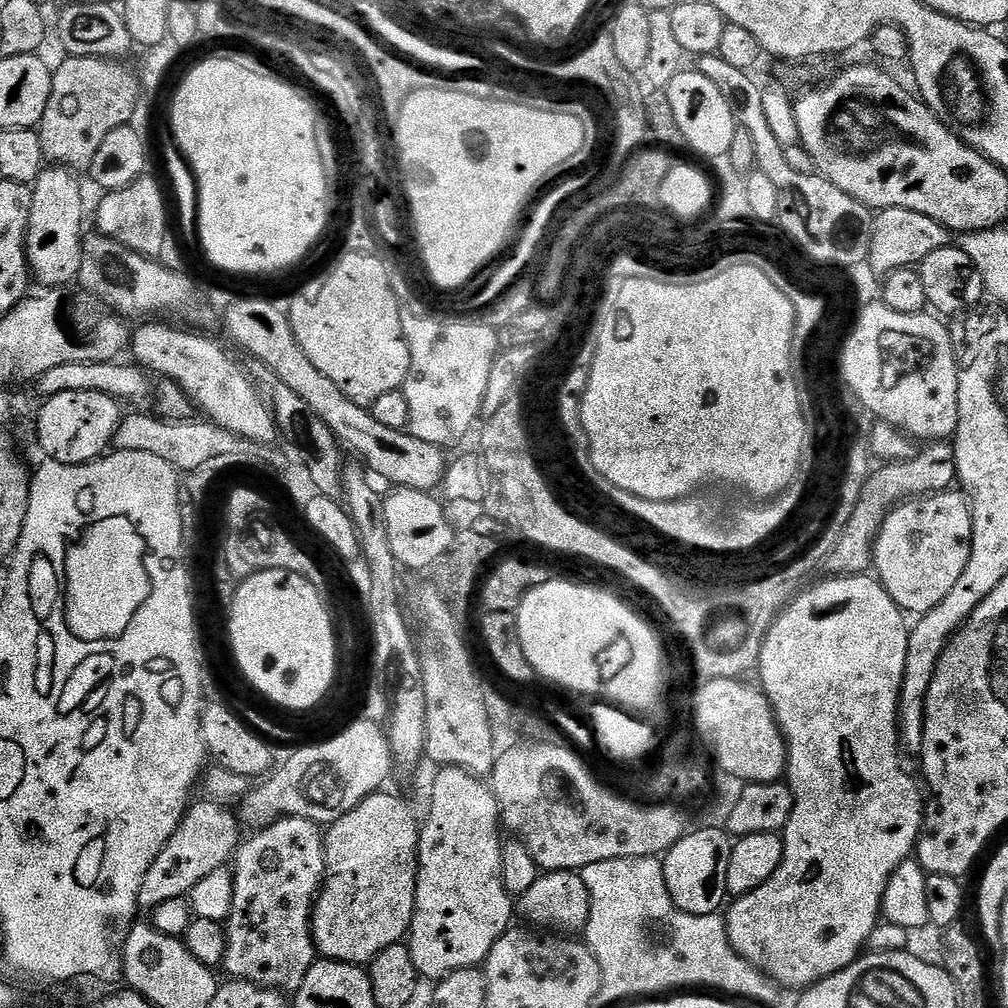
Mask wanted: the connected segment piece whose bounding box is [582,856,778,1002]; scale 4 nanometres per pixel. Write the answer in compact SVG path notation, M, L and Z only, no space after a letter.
M643 856L633 860L607 860L582 869L589 890L589 920L586 943L600 963L602 1002L624 996L627 992L645 992L665 988L668 984L692 984L692 980L708 980L708 984L724 984L736 992L752 992L752 996L769 996L778 991L777 985L732 948L728 926L723 915L695 916L678 910L670 890L666 890L664 865L659 859Z

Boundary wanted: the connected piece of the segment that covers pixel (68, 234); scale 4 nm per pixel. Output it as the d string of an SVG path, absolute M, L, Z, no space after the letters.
M48 166L31 185L32 205L28 223L28 266L31 275L45 289L73 283L84 263L84 192L75 171L63 166Z

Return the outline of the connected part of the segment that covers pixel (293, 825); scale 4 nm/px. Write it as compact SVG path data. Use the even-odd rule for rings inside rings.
M282 816L280 819L274 821L274 823L269 824L267 826L261 827L259 830L253 831L256 832L253 834L249 840L244 840L240 844L240 849L236 852L236 864L234 863L234 879L236 881L236 885L234 886L234 894L236 895L236 899L232 902L232 909L230 910L230 914L228 915L228 919L226 921L226 931L228 934L228 945L226 946L226 954L224 955L224 962L222 965L223 971L228 971L227 974L231 979L234 980L245 980L246 982L250 982L251 984L257 984L259 988L275 988L277 992L281 994L294 994L298 989L302 986L302 982L306 978L306 974L310 970L310 966L316 963L318 959L318 953L316 951L316 939L312 936L312 909L316 902L316 897L320 894L320 889L324 882L324 837L322 835L321 825L315 824L313 820L307 820L306 818L298 818L297 816ZM261 892L264 895L264 900L259 900L256 895Z

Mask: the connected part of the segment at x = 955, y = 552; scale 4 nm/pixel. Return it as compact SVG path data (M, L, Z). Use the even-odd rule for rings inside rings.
M945 490L935 494L925 495L923 498L912 498L907 502L900 502L893 507L892 511L884 517L884 525L880 527L880 533L876 535L876 547L874 549L874 572L884 589L890 594L892 601L905 613L923 614L938 606L950 594L950 590L962 578L962 570L966 570L966 562L970 562L970 550L972 549L972 507L968 505L968 497L960 490Z

